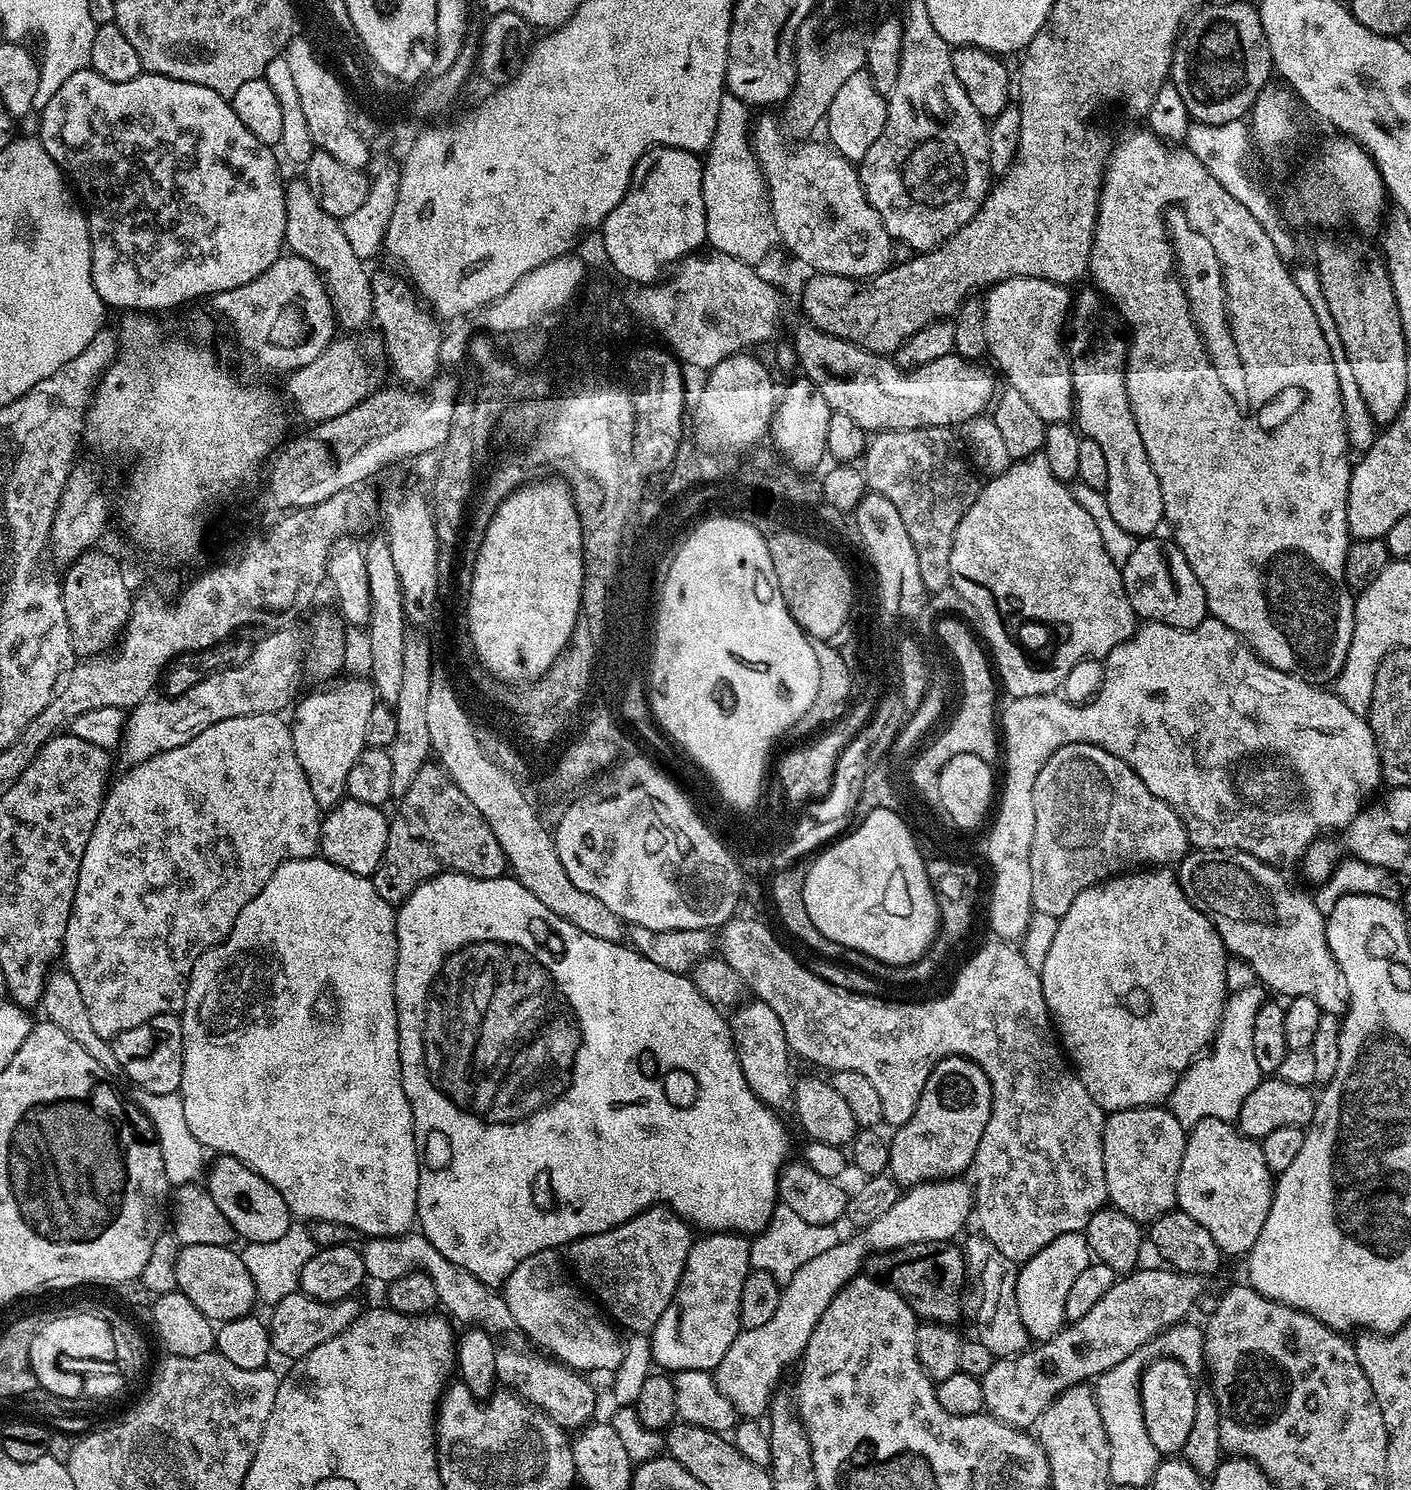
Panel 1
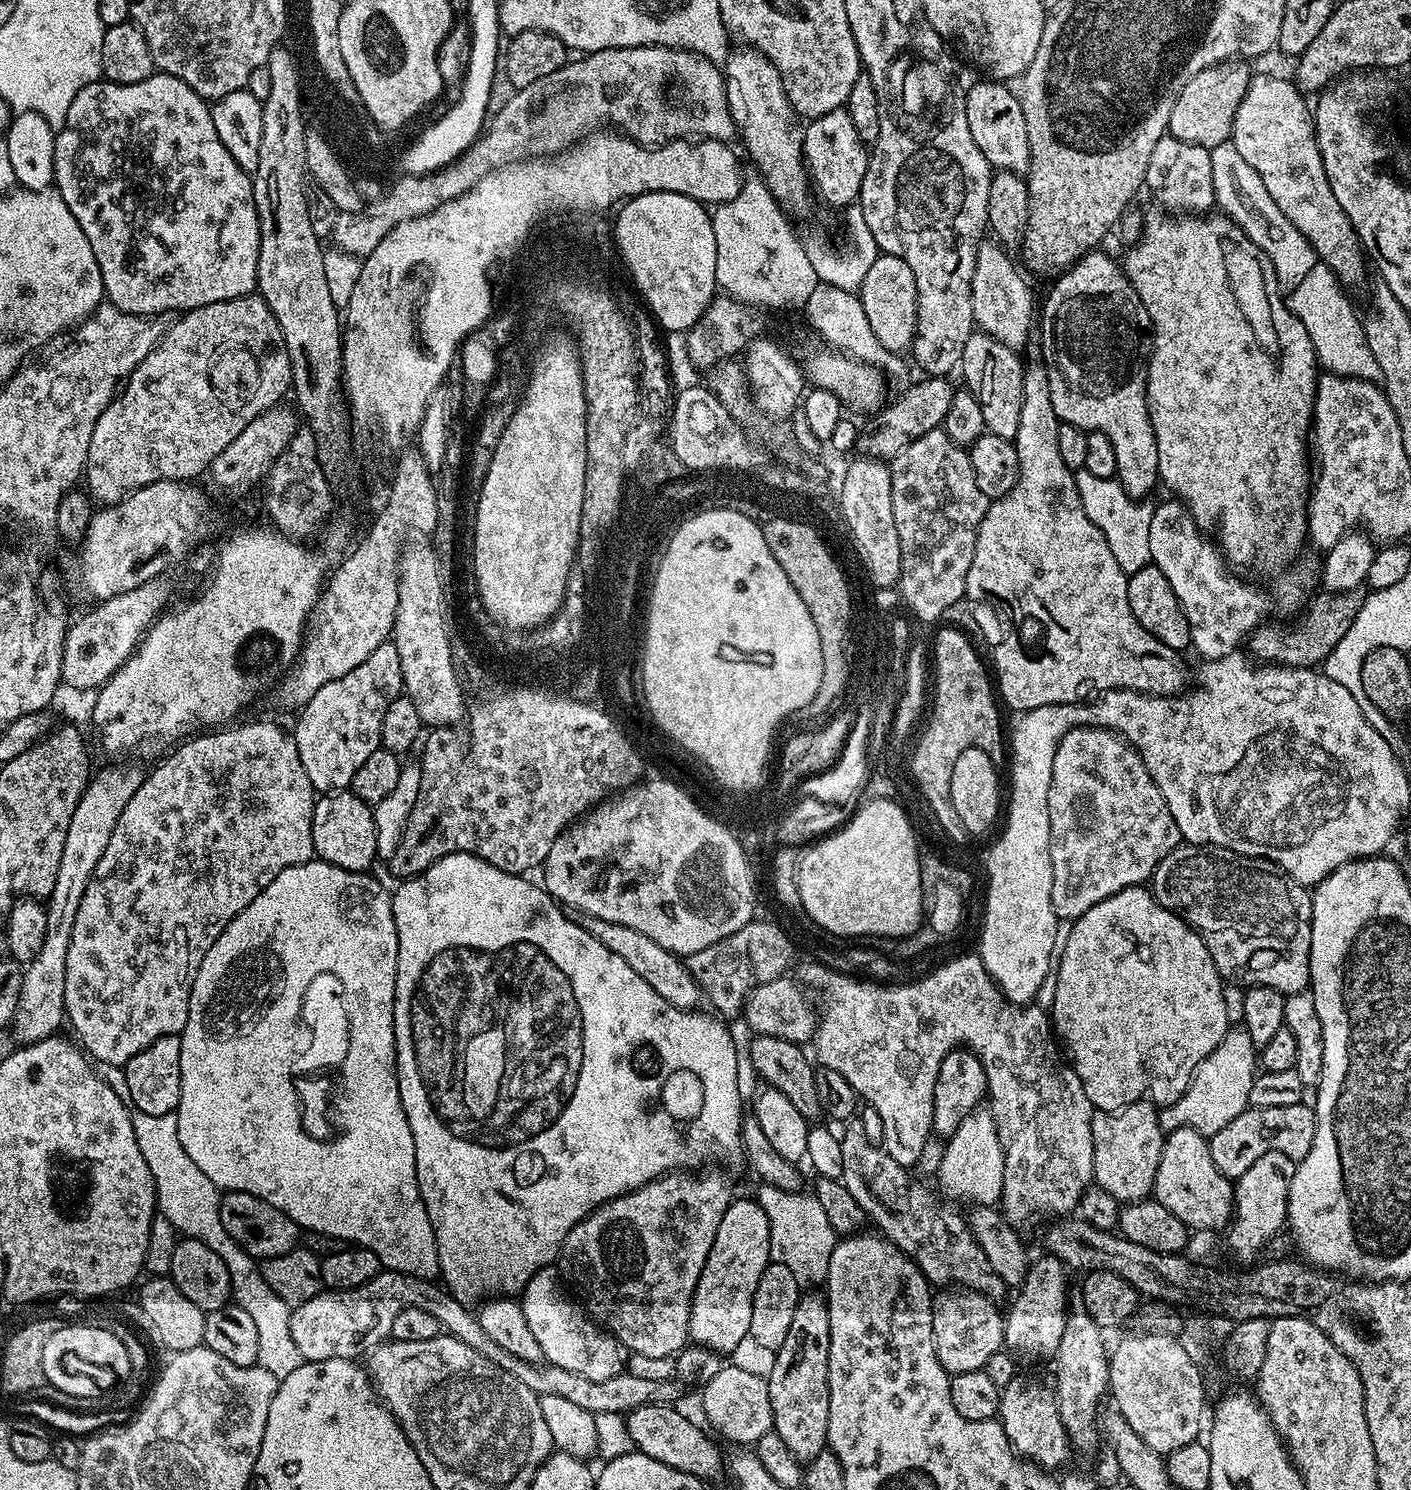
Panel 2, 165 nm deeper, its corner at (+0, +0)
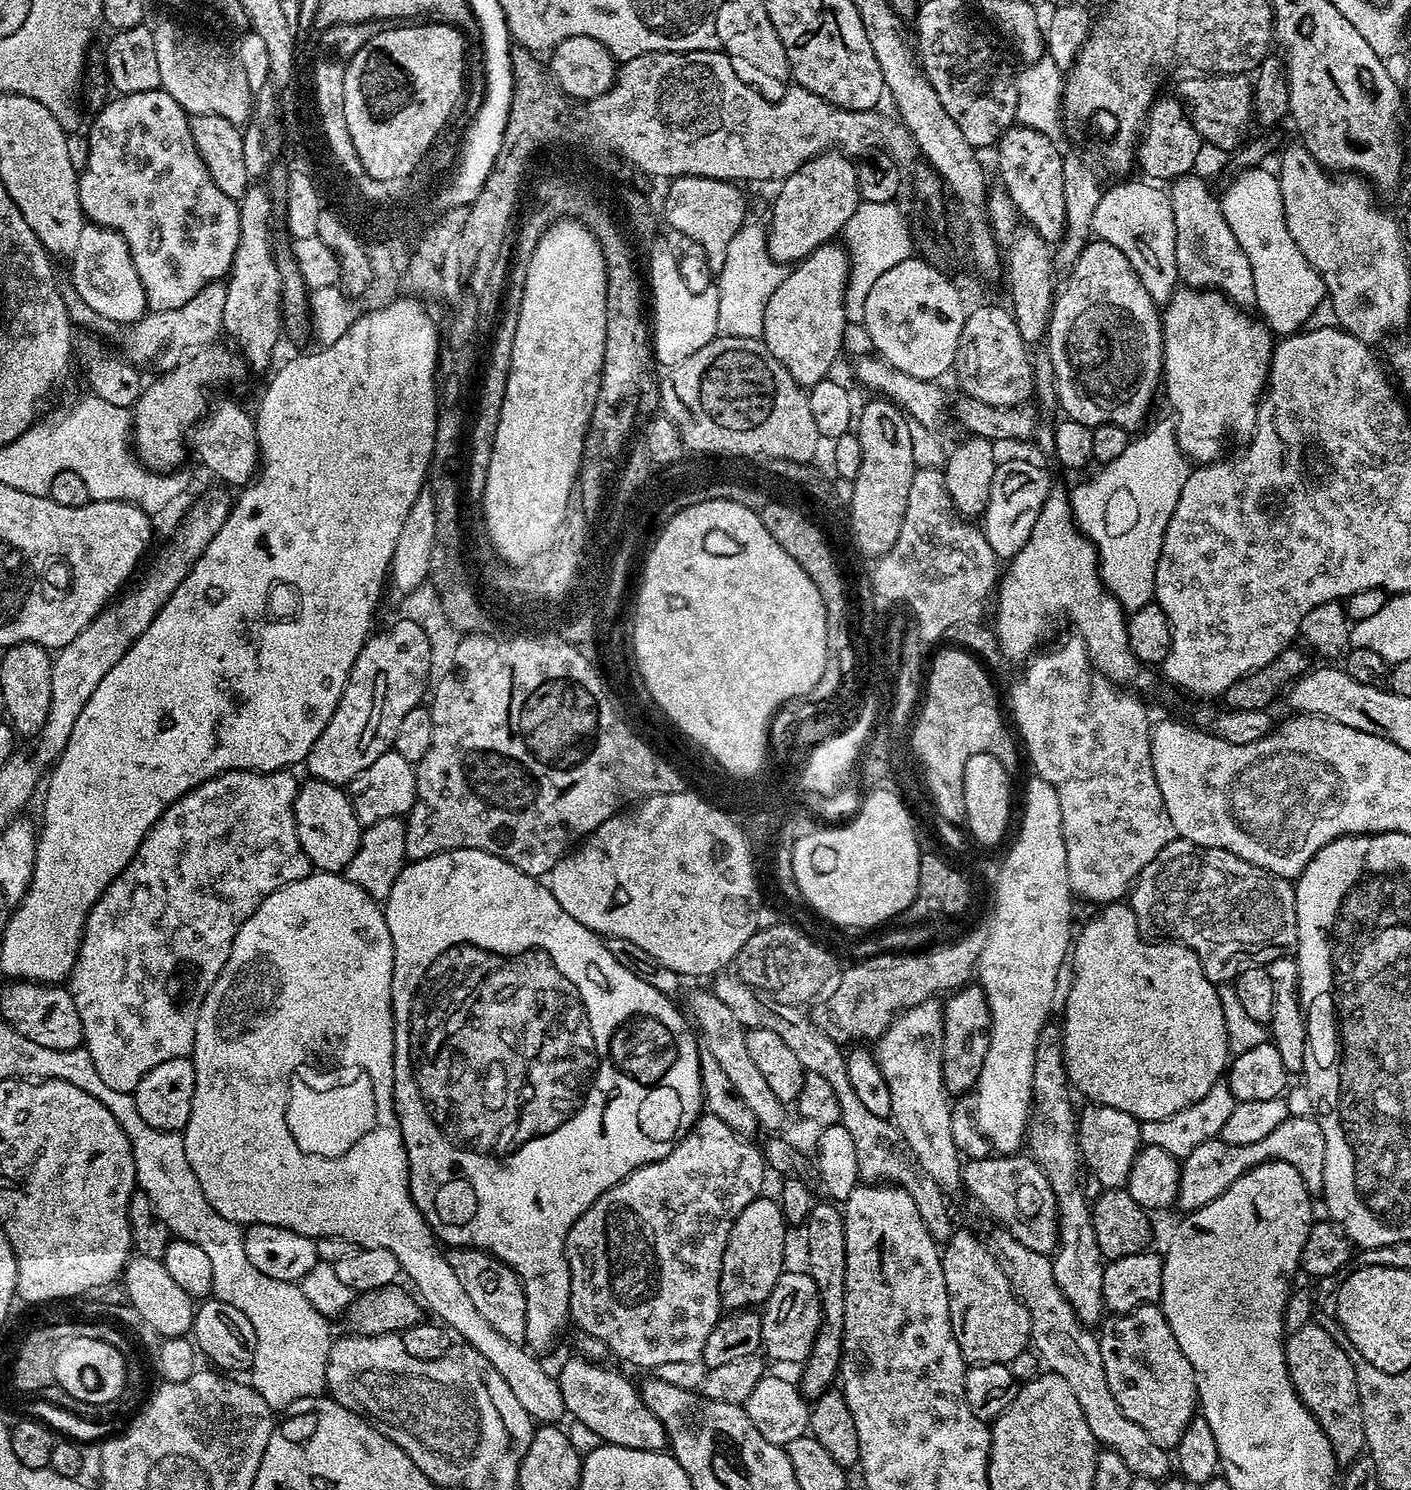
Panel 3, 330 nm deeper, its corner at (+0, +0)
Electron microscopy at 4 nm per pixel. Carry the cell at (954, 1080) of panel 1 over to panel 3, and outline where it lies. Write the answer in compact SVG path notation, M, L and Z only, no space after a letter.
M969 982L953 991L943 1003L944 1038L942 1040L941 1074L945 1090L953 1097L971 1093L982 1074L986 1052L990 1050L992 1019L986 994L979 983Z

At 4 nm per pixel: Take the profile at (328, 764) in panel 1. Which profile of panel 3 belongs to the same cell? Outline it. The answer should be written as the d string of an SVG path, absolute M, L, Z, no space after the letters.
M398 618L385 632L378 632L369 635L368 640L362 646L350 670L350 678L346 682L346 690L342 690L342 698L338 706L326 730L322 730L318 742L314 742L310 750L306 769L308 768L307 775L313 780L346 786L354 777L362 774L366 766L371 766L377 758L382 758L382 754L390 751L402 718L406 718L410 710L421 707L423 692L430 688L428 685L430 643L426 638L426 632L417 623L405 618Z

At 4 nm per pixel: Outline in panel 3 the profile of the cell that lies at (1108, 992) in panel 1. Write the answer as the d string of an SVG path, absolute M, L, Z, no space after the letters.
M1117 902L1099 909L1100 912L1084 929L1079 929L1070 952L1070 968L1072 964L1072 985L1068 988L1068 997L1064 1000L1064 1065L1068 1071L1068 1083L1077 1093L1085 1096L1085 1101L1093 1104L1105 1104L1114 1110L1122 1110L1133 1116L1135 1120L1169 1120L1174 1114L1186 1110L1194 1102L1206 1098L1210 1090L1221 1083L1230 1063L1228 1051L1228 1035L1226 1034L1226 1018L1222 1018L1222 1002L1216 993L1217 985L1206 978L1202 970L1202 962L1184 944L1169 943L1169 948L1159 948L1156 944L1147 944L1140 937L1142 925L1133 914L1127 903Z

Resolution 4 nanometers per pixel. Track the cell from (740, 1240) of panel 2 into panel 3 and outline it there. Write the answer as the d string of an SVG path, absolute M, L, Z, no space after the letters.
M764 1194L757 1196L732 1223L730 1238L722 1254L720 1275L720 1302L725 1309L752 1310L763 1306L770 1298L778 1278L786 1271L784 1239L789 1229L779 1203L775 1199L767 1200L766 1197Z

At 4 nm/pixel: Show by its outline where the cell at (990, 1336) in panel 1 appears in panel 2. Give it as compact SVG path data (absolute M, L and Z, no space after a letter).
M853 1118L843 1125L844 1132L839 1133L840 1145L842 1146L842 1183L846 1190L854 1197L854 1202L862 1206L865 1217L877 1224L879 1231L888 1239L891 1244L902 1249L907 1256L916 1261L916 1265L924 1272L924 1277L933 1285L948 1286L953 1280L953 1285L964 1290L981 1292L984 1296L1000 1298L1006 1291L1006 1285L992 1268L990 1262L983 1253L982 1246L975 1240L968 1221L963 1215L951 1212L943 1208L938 1201L932 1197L932 1192L927 1188L927 1183L921 1182L909 1169L904 1168L879 1143L866 1138L866 1130L862 1130L862 1122Z

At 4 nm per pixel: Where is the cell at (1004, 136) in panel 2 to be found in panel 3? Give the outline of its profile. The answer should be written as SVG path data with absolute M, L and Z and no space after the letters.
M1015 123L1000 135L995 145L996 164L1000 167L1000 180L1013 208L1027 227L1033 228L1043 240L1059 242L1064 236L1066 223L1066 198L1062 195L1062 166L1064 156L1055 148L1050 137L1038 130Z

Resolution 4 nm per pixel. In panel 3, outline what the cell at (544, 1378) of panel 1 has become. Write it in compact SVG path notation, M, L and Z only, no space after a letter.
M452 1248L447 1257L458 1282L462 1282L474 1306L478 1306L482 1318L486 1318L486 1322L490 1322L490 1326L494 1326L502 1338L510 1338L510 1342L515 1344L524 1344L528 1334L526 1294L518 1274L482 1248Z

